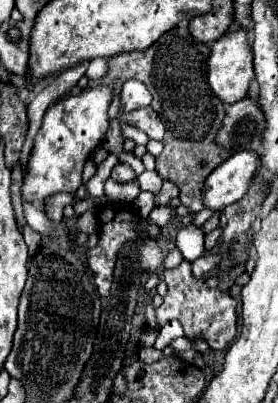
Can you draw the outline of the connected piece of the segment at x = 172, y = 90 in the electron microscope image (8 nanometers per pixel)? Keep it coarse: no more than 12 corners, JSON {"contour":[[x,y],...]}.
{"contour":[[173,28],[109,58],[87,88],[135,78],[165,124],[157,174],[203,210],[207,174],[231,156],[207,84],[211,44]]}

